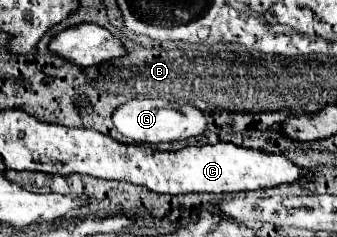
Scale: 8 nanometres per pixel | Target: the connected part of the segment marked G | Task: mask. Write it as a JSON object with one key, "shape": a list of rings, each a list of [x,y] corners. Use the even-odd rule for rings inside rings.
{"shape":[[[134,99],[128,101],[126,105],[120,105],[112,121],[116,129],[130,141],[134,143],[144,143],[144,145],[154,145],[162,141],[176,141],[176,139],[188,139],[194,135],[202,135],[208,129],[206,115],[192,107],[192,105],[180,105],[172,103],[168,99]]]}

